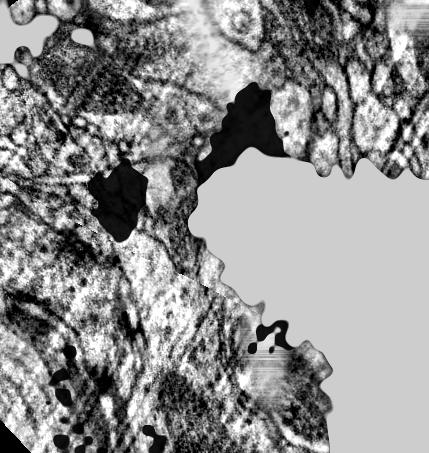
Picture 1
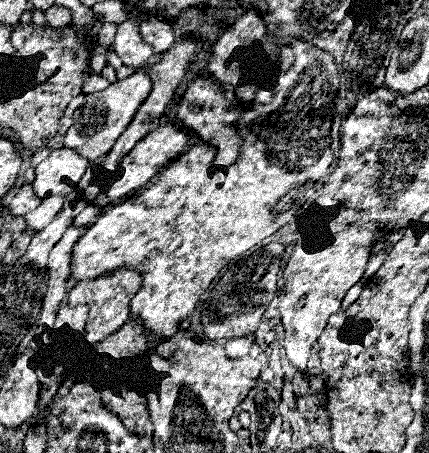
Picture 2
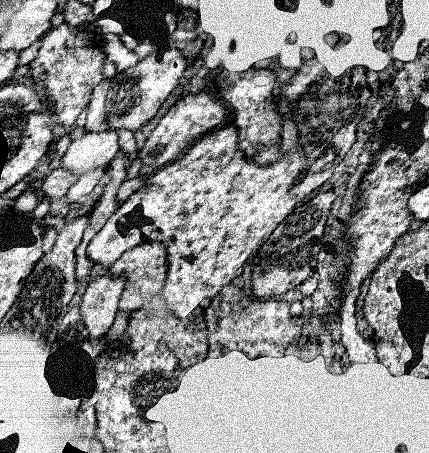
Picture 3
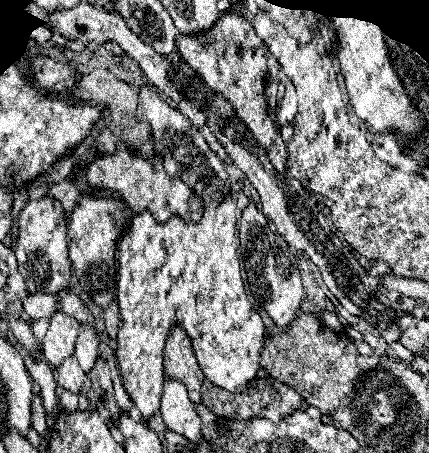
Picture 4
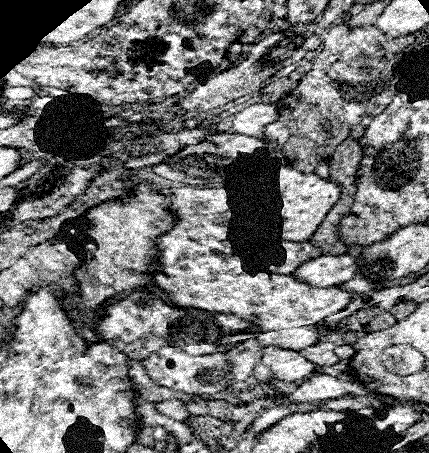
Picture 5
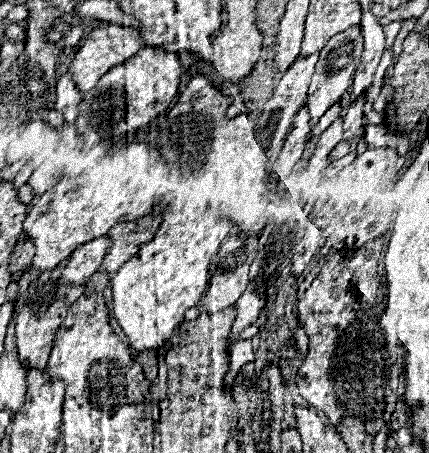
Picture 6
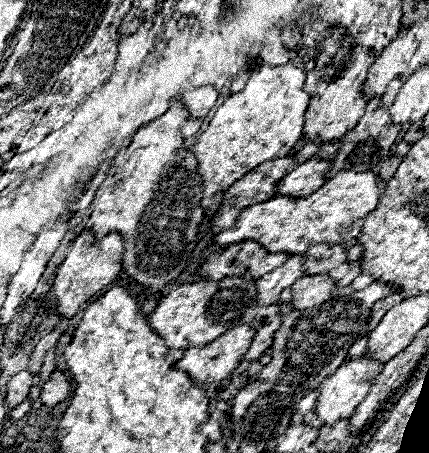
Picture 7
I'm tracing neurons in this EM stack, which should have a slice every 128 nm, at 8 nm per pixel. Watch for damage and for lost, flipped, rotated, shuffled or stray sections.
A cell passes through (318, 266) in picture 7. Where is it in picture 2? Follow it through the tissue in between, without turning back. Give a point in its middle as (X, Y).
(25, 200)

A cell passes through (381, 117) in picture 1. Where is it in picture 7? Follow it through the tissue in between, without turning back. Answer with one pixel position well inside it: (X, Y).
(308, 290)

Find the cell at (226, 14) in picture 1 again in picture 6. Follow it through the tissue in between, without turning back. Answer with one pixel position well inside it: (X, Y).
(82, 265)

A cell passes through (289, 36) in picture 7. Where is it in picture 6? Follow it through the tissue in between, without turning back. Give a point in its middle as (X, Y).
(150, 364)

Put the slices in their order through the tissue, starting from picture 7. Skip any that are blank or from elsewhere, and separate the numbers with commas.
7, 6, 5, 4, 3, 2, 1

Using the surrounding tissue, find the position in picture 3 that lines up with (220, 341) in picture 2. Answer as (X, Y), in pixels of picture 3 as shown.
(267, 295)

